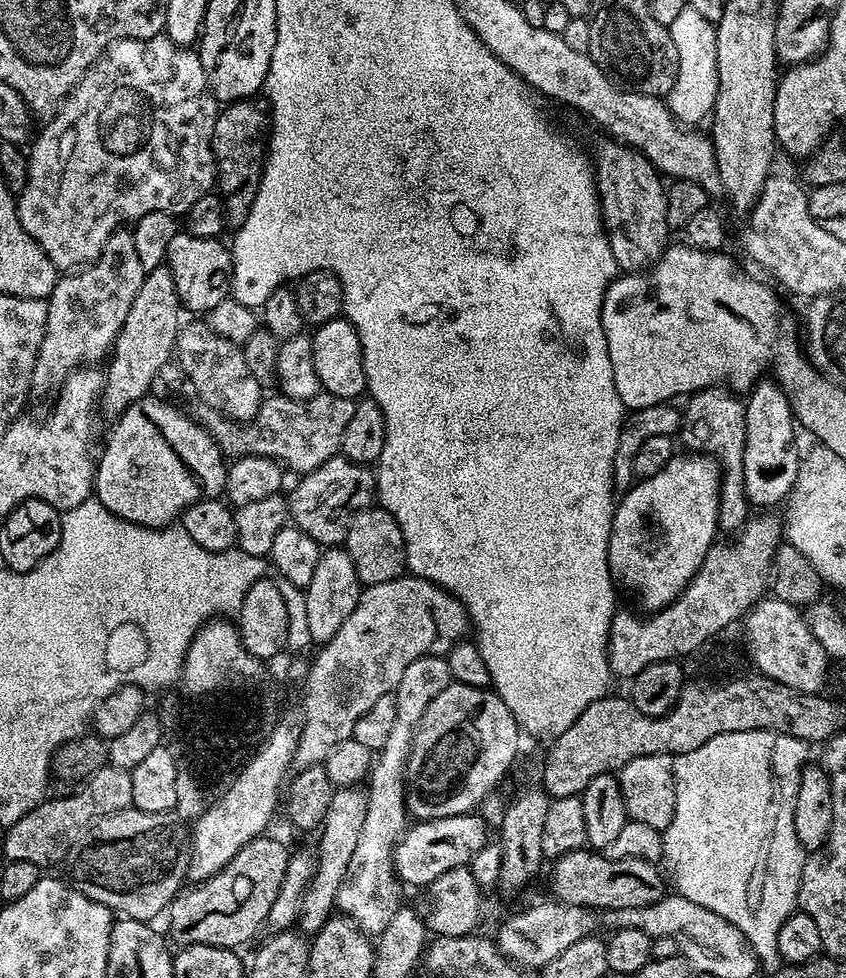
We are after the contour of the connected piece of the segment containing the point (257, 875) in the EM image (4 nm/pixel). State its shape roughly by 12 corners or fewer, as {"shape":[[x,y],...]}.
{"shape":[[242,846],[166,917],[173,945],[236,950],[263,929],[290,848]]}

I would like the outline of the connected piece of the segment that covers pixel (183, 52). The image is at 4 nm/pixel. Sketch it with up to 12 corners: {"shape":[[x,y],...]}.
{"shape":[[113,40],[16,200],[57,270],[217,187],[199,55]]}

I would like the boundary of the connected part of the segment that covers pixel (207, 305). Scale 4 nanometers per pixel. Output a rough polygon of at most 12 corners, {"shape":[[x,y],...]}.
{"shape":[[170,238],[181,305],[207,314],[230,296],[223,239]]}

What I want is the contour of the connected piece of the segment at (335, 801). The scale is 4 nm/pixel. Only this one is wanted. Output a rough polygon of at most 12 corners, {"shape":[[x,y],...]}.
{"shape":[[336,788],[318,829],[301,933],[333,915],[366,823],[367,795]]}

